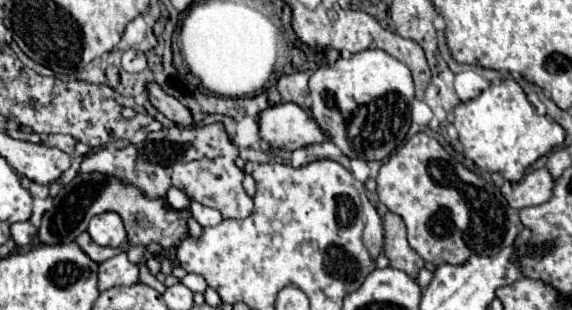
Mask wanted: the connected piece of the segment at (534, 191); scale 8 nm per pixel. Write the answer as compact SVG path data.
M547 167L535 169L531 173L527 173L521 181L517 181L513 185L513 191L505 199L509 201L509 205L513 209L541 205L551 199L553 185L555 185L555 179L547 171Z

